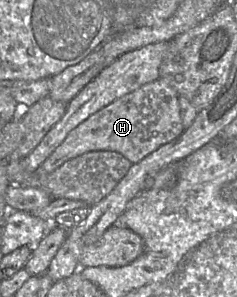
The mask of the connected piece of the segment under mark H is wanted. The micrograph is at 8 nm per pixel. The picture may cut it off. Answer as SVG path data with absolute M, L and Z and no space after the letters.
M158 78L89 116L66 136L41 167L51 173L65 162L91 151L118 152L131 163L138 163L183 132L178 94Z

